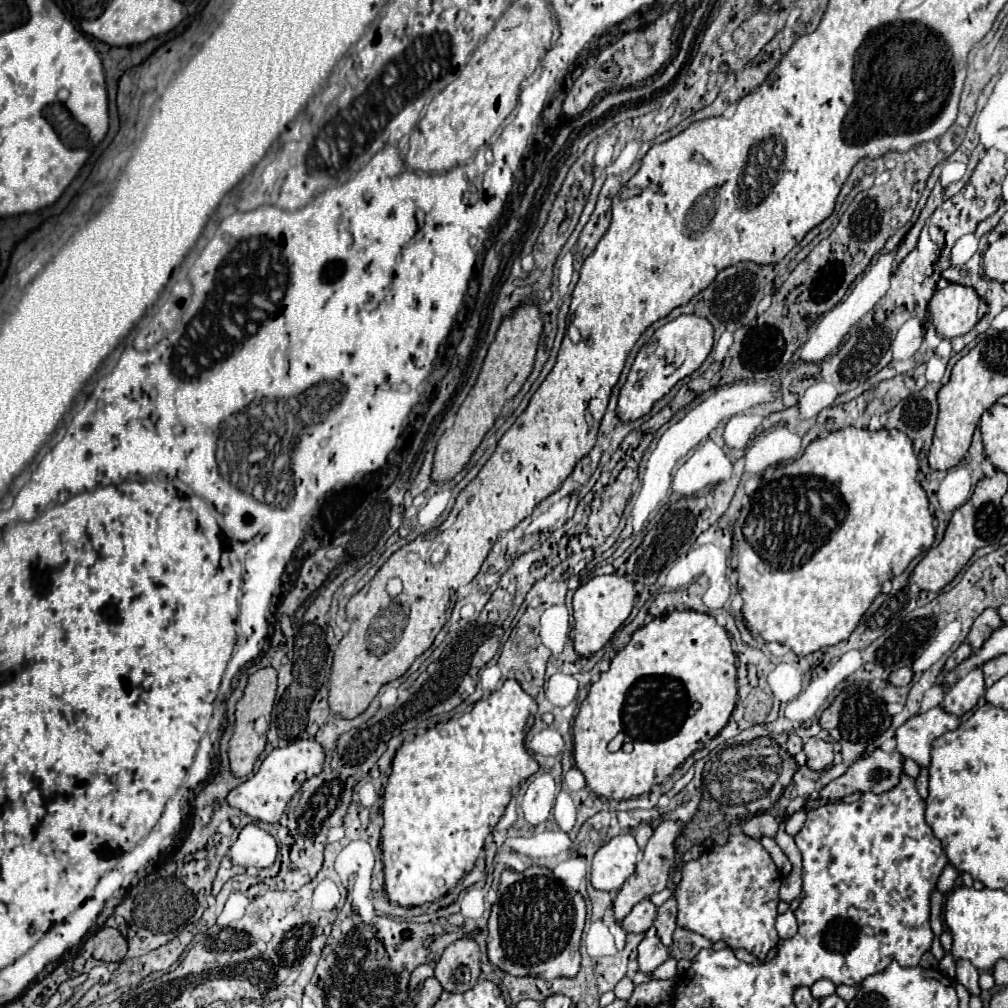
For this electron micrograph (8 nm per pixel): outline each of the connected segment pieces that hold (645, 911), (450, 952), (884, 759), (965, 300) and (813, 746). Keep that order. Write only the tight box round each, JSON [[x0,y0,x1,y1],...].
[[620,900,656,932],[436,938,480,992],[819,748,902,801],[928,284,978,338],[804,738,832,770]]

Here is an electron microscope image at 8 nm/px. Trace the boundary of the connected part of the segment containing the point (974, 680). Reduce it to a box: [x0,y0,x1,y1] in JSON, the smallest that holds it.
[940,668,986,716]

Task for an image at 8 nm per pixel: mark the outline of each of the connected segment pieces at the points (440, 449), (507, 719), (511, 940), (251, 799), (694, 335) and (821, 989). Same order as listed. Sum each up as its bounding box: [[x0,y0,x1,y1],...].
[[432,304,544,482],[380,680,538,906],[488,866,586,978],[228,739,324,824],[618,314,714,420],[810,978,836,998]]

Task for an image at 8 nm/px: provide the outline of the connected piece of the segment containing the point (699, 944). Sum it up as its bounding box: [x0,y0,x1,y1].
[670,928,712,960]

